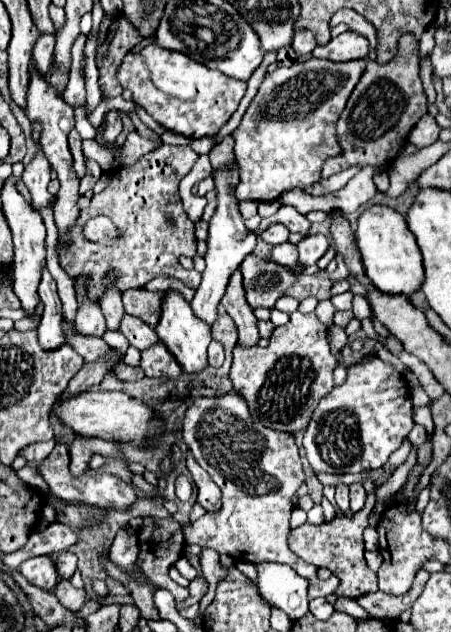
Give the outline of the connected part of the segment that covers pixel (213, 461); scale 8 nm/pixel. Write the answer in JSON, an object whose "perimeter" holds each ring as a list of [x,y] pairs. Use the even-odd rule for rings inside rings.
{"perimeter":[[[221,394],[193,400],[185,412],[183,440],[223,494],[223,504],[217,512],[207,512],[199,520],[181,526],[185,542],[213,548],[219,554],[229,554],[241,562],[253,560],[255,564],[271,560],[289,564],[297,574],[309,580],[309,600],[333,594],[339,586],[339,578],[331,576],[329,580],[319,580],[315,566],[301,560],[287,546],[293,510],[291,500],[305,480],[293,434],[269,430],[255,422],[239,394]]]}

